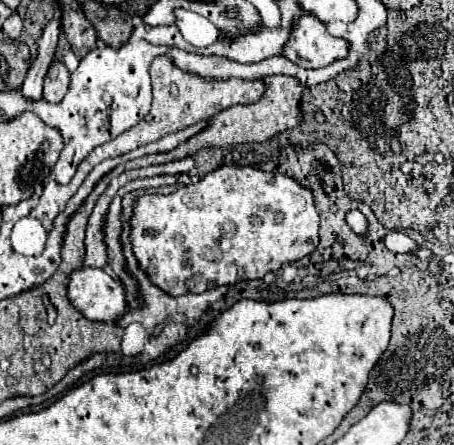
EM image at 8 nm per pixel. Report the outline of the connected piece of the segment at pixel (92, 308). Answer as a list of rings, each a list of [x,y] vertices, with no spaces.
[[[80,267],[70,273],[68,299],[92,321],[116,321],[128,305],[122,283],[94,267]]]

